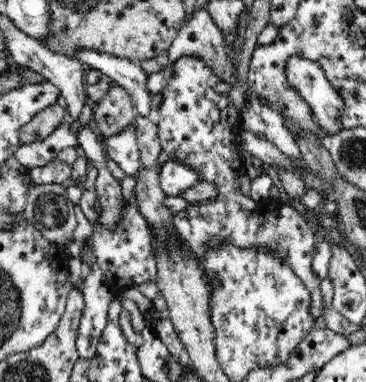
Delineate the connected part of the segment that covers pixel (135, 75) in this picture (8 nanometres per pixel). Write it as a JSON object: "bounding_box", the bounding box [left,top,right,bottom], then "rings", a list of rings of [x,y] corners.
{"bounding_box":[73,48,154,118],"rings":[[[87,48],[77,50],[73,57],[83,67],[100,70],[111,77],[111,80],[123,85],[129,91],[138,114],[145,118],[151,116],[151,112],[153,112],[151,100],[153,100],[154,94],[147,87],[149,75],[138,61],[132,62],[125,58],[117,58],[111,54]]]}

